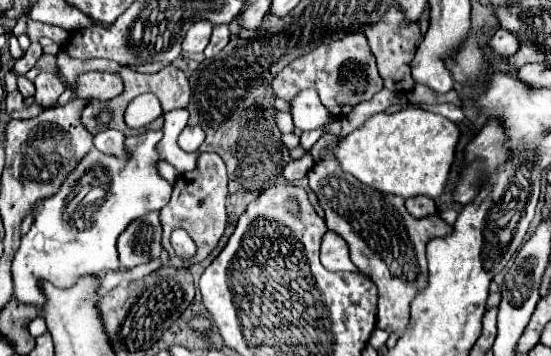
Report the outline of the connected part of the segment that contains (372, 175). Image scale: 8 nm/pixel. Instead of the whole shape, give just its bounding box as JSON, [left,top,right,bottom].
[289,105,461,199]

